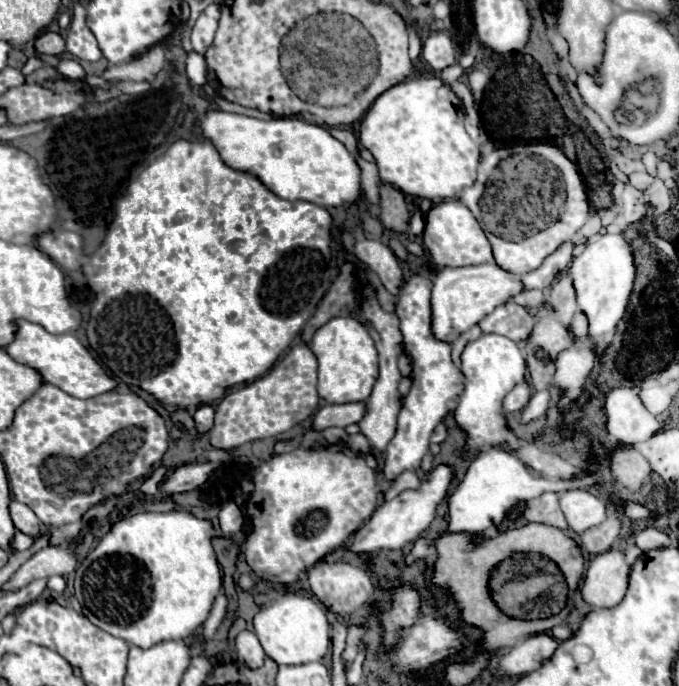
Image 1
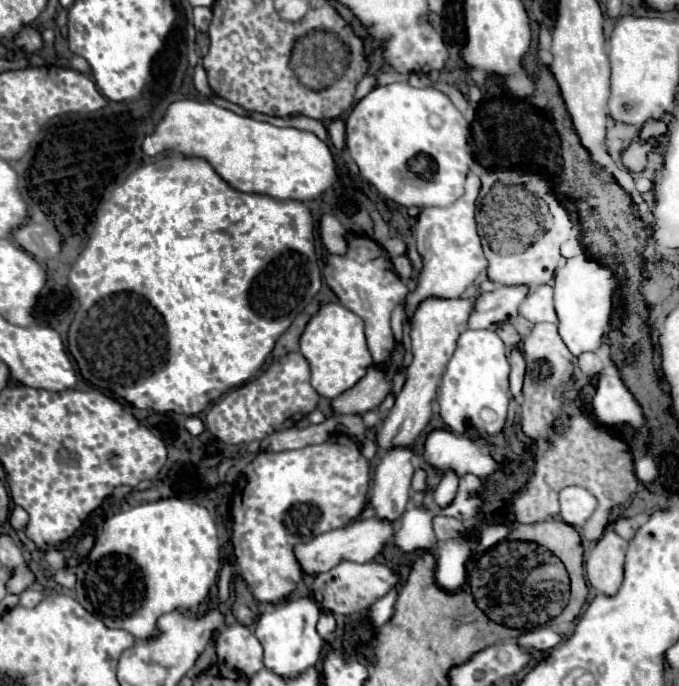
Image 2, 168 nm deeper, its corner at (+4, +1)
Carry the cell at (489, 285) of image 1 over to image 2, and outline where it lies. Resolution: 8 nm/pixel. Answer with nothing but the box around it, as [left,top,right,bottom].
[377,289,481,449]

